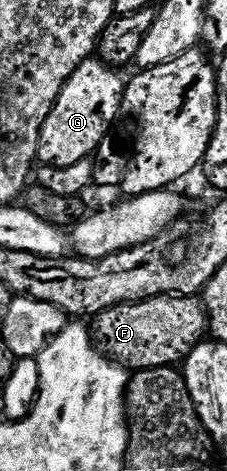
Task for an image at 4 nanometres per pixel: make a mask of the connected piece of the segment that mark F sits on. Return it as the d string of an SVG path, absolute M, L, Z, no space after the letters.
M177 293L161 294L143 302L125 302L123 306L113 306L103 311L93 319L92 325L98 349L111 362L130 372L161 366L177 367L203 341L208 330L203 303L197 297L178 297L182 296Z

